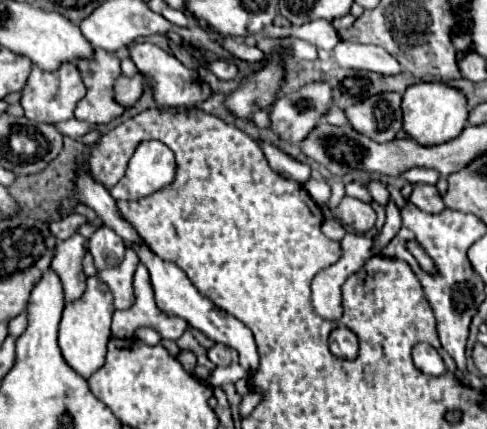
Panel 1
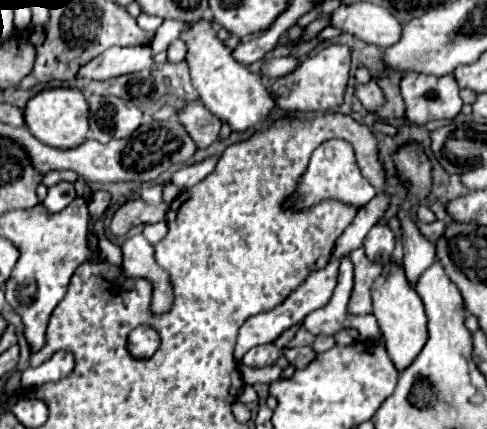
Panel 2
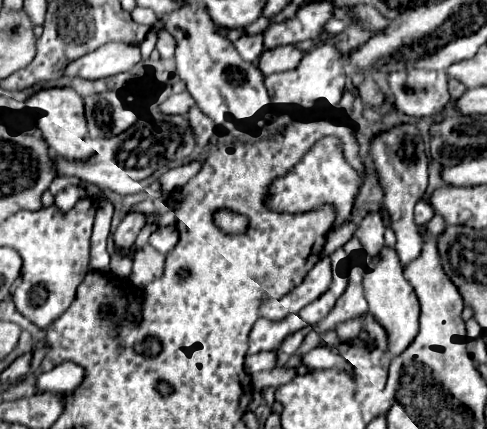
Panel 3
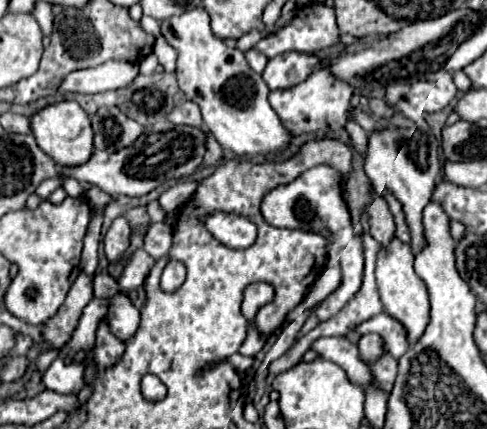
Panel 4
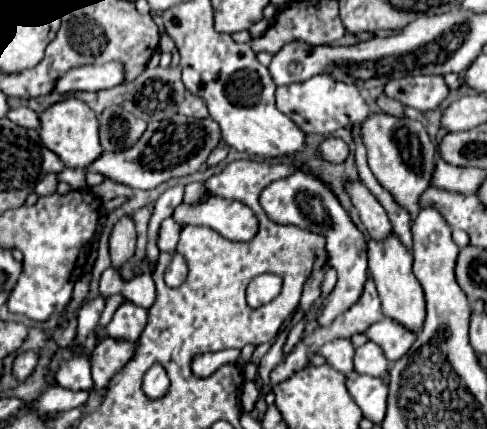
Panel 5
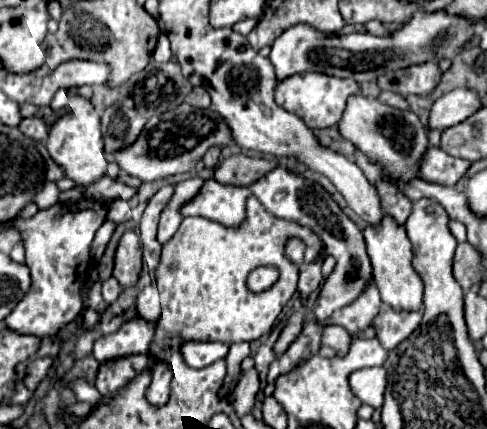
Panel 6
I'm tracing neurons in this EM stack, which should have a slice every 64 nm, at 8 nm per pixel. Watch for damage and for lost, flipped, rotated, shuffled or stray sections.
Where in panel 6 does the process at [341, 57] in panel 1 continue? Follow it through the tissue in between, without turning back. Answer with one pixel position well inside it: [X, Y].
[73, 73]

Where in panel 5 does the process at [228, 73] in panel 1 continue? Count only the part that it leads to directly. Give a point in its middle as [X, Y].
[448, 44]

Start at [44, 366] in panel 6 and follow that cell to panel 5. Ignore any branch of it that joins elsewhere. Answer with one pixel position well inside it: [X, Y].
[24, 365]

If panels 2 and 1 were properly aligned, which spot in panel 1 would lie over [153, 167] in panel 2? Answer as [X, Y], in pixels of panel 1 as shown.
[333, 167]

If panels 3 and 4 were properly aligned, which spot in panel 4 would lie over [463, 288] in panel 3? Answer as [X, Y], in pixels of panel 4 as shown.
[473, 287]

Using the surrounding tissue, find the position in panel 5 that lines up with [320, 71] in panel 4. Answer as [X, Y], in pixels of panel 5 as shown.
[323, 65]

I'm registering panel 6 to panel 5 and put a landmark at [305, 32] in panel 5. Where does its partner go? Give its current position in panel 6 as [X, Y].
[302, 23]

